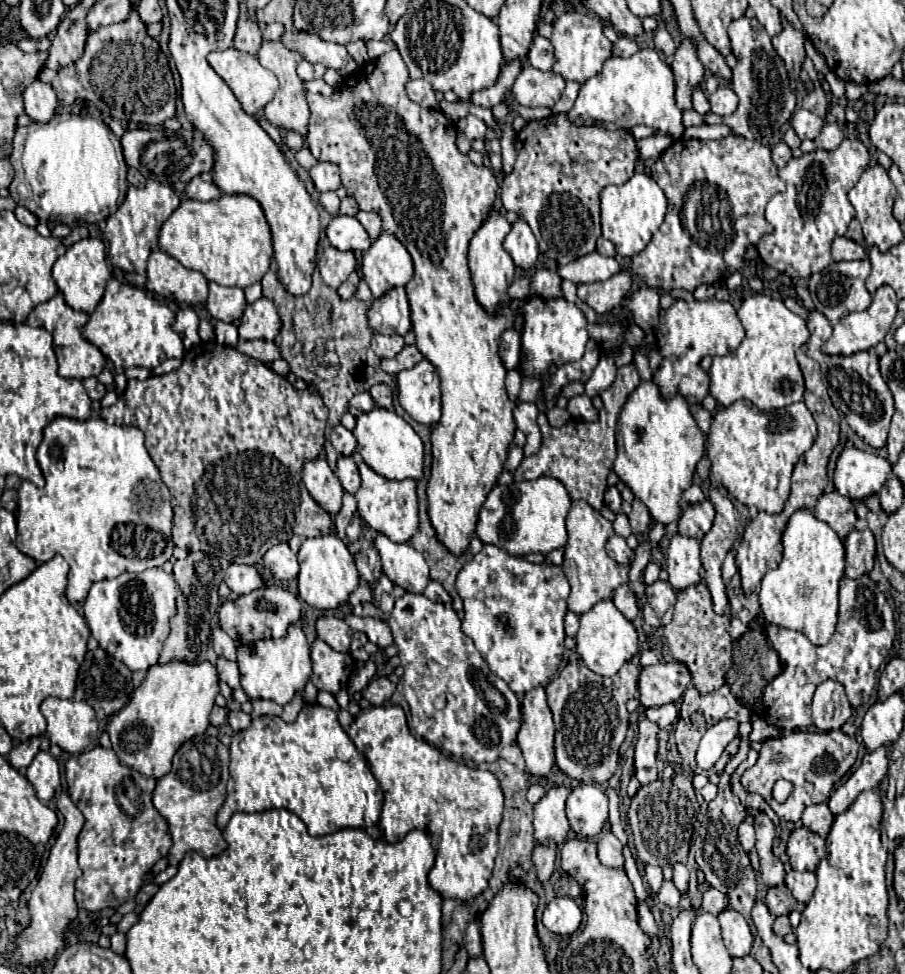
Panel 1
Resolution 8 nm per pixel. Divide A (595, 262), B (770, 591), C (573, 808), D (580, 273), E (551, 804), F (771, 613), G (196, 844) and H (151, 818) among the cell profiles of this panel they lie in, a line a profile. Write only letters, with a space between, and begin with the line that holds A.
A D
B F
C
E
G
H

